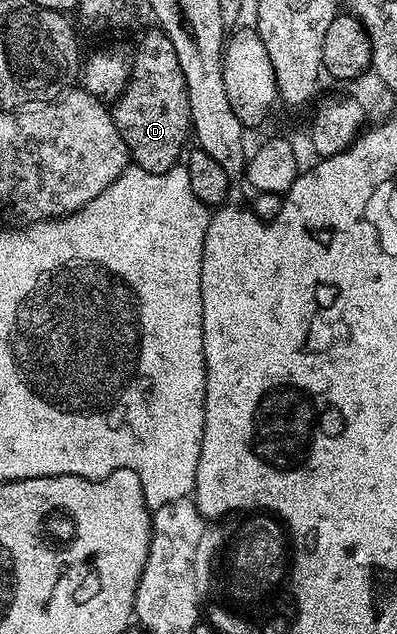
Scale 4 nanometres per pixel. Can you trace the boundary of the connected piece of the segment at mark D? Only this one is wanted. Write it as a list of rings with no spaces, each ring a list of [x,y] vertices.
[[[148,31],[139,49],[133,52],[131,79],[123,95],[114,101],[113,115],[121,138],[125,138],[130,163],[141,170],[168,172],[180,163],[187,140],[189,144],[191,115],[177,50],[173,50],[173,42],[163,31],[154,31]]]

